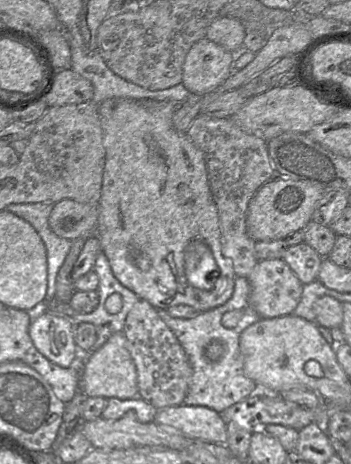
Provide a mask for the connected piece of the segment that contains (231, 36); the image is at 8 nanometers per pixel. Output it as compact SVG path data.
M221 17L214 20L207 28L206 38L236 54L243 50L246 33L244 24L240 20Z

